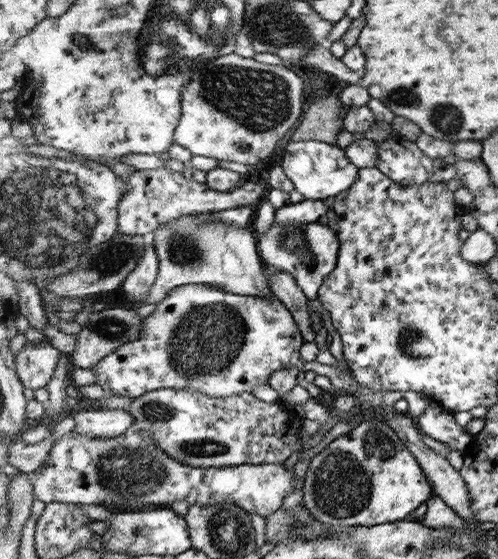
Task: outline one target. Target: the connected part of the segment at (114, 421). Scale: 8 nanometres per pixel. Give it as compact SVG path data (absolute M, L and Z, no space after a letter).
M98 409L75 411L75 432L78 436L90 438L116 438L123 435L136 419L125 409Z

